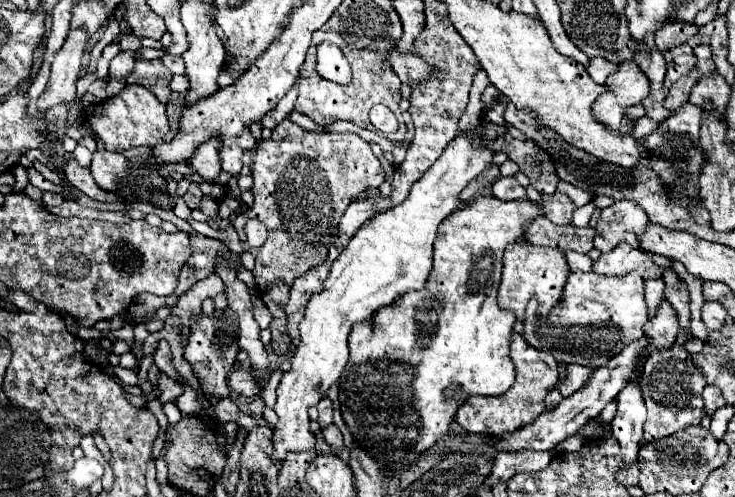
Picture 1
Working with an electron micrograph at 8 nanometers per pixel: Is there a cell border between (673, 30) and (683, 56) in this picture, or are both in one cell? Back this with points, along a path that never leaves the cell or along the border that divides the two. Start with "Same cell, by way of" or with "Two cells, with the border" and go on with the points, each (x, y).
Two cells, with the border (662, 53), (665, 53), (666, 51), (673, 49), (674, 47), (678, 47), (678, 45), (682, 45), (682, 43), (687, 43)

